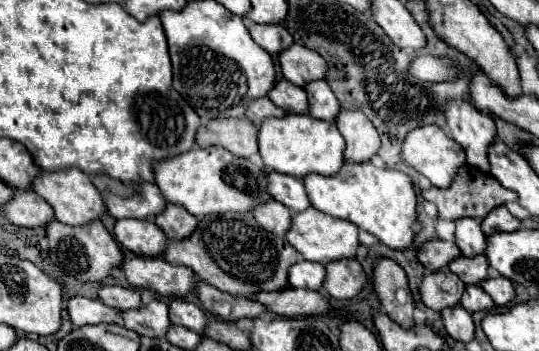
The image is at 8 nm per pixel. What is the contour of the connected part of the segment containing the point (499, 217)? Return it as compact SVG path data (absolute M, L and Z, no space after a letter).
M496 206L494 210L490 210L480 224L482 224L482 232L486 236L490 236L494 232L514 232L520 228L520 220L514 218L506 210L506 206Z

